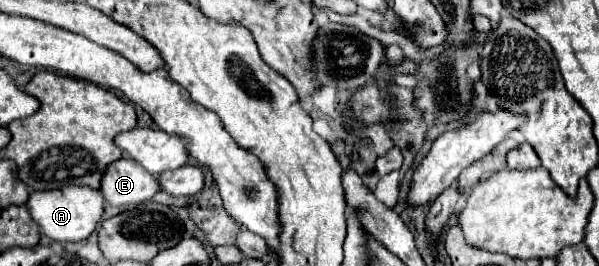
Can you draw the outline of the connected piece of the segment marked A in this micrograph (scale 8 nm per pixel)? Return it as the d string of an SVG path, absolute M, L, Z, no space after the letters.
M64 186L56 190L30 192L26 204L30 218L40 226L40 234L54 242L78 242L88 238L104 212L104 198L94 188L82 186Z

